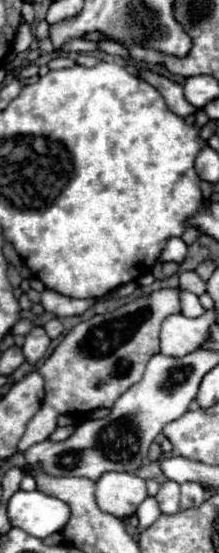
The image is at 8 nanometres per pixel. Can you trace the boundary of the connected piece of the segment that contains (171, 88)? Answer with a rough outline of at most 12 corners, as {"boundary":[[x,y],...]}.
{"boundary":[[153,71],[143,77],[163,95],[177,117],[187,119],[197,109],[185,101],[183,87]]}

